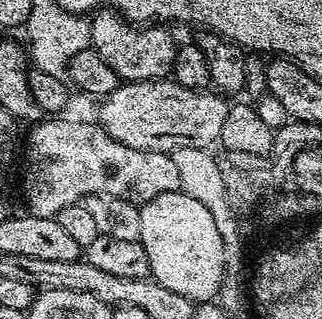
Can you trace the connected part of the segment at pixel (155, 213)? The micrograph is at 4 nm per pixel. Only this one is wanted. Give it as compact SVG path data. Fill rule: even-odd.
M178 191L162 192L146 201L147 205L139 208L140 234L138 241L142 244L147 260L151 263L150 275L161 286L173 290L173 294L181 294L192 302L214 301L220 295L223 282L221 270L222 252L215 225L207 212L203 211L201 202Z

